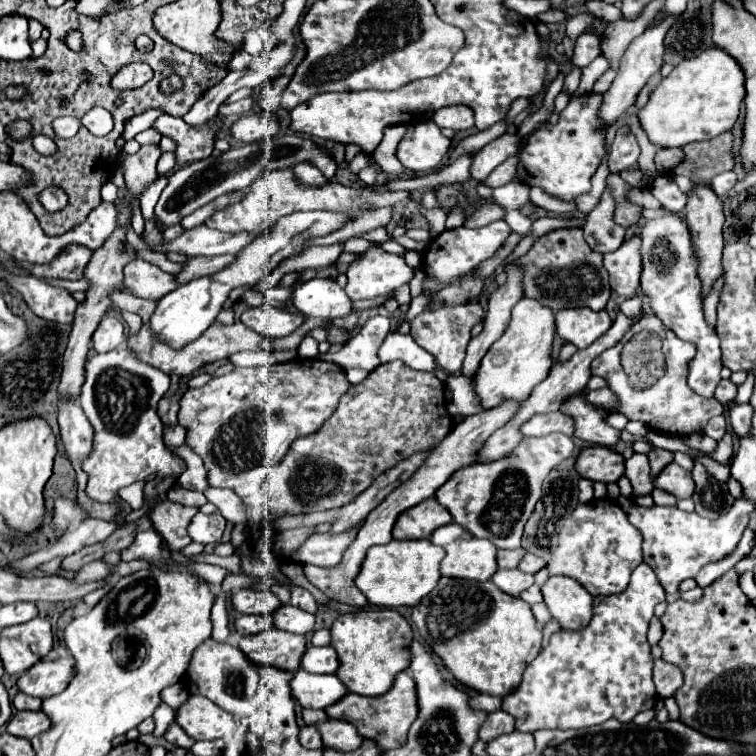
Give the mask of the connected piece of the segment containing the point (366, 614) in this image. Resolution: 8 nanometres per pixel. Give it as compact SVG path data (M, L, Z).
M392 609L380 611L358 611L340 615L332 623L332 647L338 653L340 667L336 671L338 679L346 685L348 691L356 695L384 695L394 677L410 665L410 641L412 641L412 627L408 621Z

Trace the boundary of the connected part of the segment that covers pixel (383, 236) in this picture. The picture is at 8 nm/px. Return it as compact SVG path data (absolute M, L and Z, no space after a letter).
M384 227L376 228L368 233L364 233L364 235L360 235L360 237L373 243L382 244L388 240L390 237L387 235L386 229Z

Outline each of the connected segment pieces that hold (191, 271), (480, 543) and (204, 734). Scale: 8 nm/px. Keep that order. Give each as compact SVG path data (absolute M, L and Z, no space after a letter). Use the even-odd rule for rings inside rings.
M222 255L222 257L192 257L192 259L186 261L184 271L180 271L176 275L176 279L180 283L186 283L186 281L190 281L194 277L218 273L218 271L226 269L226 265L230 265L230 261L234 261L234 255Z
M448 523L432 533L432 543L442 545L446 557L440 563L440 573L446 577L488 581L496 565L496 547L490 541L466 533L462 525Z
M192 695L178 711L176 723L194 739L222 739L234 733L234 717L202 695Z

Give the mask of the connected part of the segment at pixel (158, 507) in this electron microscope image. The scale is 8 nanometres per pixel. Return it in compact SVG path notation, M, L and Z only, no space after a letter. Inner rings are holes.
M166 499L154 505L154 509L150 511L150 521L152 521L154 531L162 535L168 547L172 551L180 551L182 547L192 543L186 529L196 513L198 513L196 507L186 507L186 505Z

